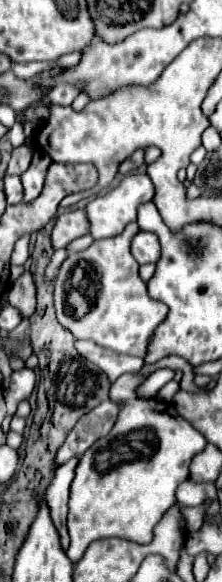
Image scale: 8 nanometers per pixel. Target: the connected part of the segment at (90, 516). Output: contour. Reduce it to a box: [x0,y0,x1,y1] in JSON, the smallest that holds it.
[66,373,206,563]

